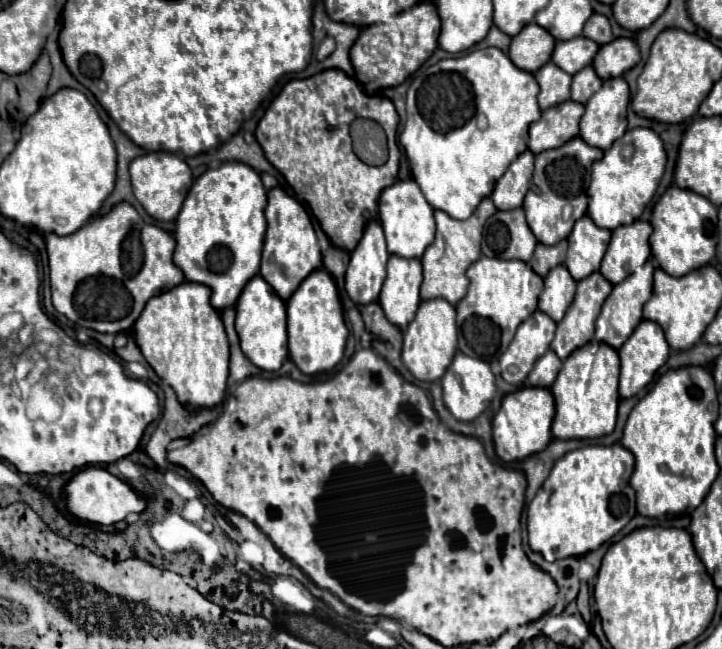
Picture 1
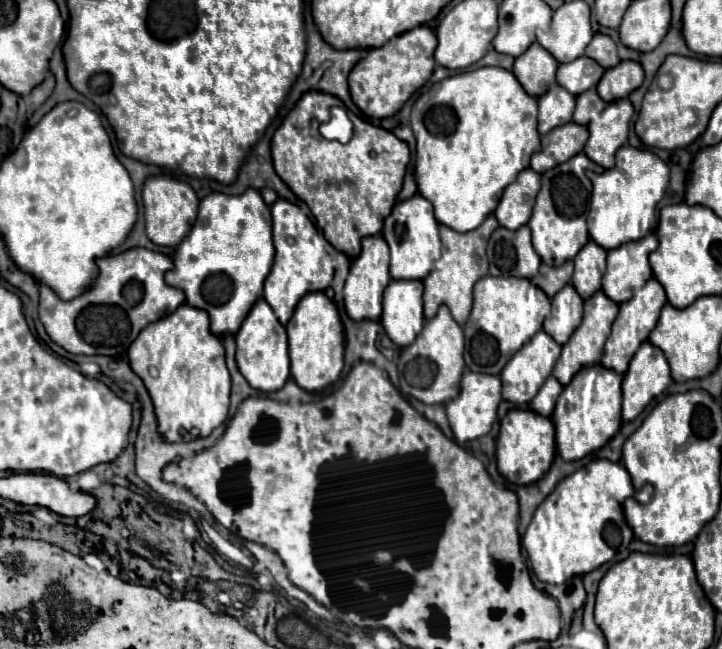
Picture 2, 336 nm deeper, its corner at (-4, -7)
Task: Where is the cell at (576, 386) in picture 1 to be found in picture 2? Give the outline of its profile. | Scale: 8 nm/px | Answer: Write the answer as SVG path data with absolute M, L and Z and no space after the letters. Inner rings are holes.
M588 365L582 367L564 387L552 413L552 421L556 427L556 447L562 459L582 459L584 455L602 449L618 433L622 425L620 385L622 375L618 375L616 371L606 369L604 365Z

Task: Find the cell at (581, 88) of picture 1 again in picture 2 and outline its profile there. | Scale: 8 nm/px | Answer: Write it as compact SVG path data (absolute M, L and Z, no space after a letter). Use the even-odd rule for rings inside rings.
M588 89L582 95L576 97L576 111L574 111L574 123L578 125L588 125L588 121L598 115L606 103L600 99L596 89Z

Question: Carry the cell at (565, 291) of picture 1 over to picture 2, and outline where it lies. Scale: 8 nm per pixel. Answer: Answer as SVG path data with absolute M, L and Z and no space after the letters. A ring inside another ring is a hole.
M570 283L552 297L552 313L544 321L544 331L550 333L550 337L554 337L554 341L558 341L560 345L564 345L580 325L582 303L582 297Z

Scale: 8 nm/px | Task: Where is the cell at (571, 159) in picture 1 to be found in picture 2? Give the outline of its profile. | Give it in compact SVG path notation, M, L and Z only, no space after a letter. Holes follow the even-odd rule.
M584 153L574 155L570 161L556 165L554 169L542 173L542 189L536 197L534 213L528 221L534 237L534 249L546 265L562 265L562 261L572 259L582 245L588 241L586 213L592 193L590 173L602 173L604 169L590 161Z

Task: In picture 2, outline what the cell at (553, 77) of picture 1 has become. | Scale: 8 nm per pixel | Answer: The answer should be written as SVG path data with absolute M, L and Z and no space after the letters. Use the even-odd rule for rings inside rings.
M554 83L542 97L538 97L540 113L538 113L538 131L546 135L550 129L564 125L572 119L576 97L568 93L564 87Z

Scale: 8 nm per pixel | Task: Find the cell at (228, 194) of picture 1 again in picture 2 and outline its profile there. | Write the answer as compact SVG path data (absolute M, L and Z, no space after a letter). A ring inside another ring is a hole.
M246 189L242 195L224 195L224 193L210 193L200 201L198 219L192 225L190 233L182 239L174 253L174 269L166 273L166 283L182 289L186 293L186 303L206 309L210 315L210 331L214 335L236 333L238 325L244 321L250 305L262 297L262 285L266 275L270 273L274 259L274 245L272 245L272 215L270 207L264 203L260 191Z

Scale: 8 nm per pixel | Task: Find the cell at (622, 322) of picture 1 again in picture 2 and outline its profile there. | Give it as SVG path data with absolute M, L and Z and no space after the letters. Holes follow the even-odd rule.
M654 277L648 279L642 289L636 289L632 299L620 303L620 311L618 311L618 317L612 325L612 333L610 333L610 337L606 339L606 345L604 345L601 364L606 365L608 369L614 369L620 375L624 375L630 359L634 357L638 347L648 339L650 331L654 329L662 305L666 305L666 293L664 293L664 287L660 285L660 281L654 279Z

